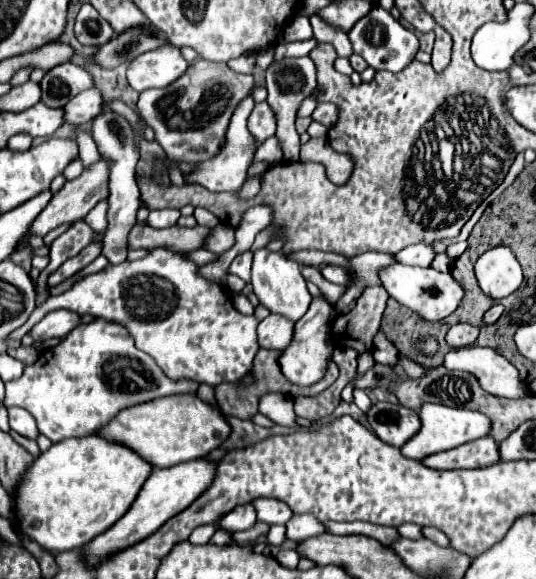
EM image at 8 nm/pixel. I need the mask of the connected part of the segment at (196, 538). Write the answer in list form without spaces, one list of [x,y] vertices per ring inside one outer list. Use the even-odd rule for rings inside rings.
[[[218,519],[217,521],[209,525],[197,527],[189,537],[190,542],[196,545],[202,545],[209,542],[214,535],[220,520],[221,519]]]

